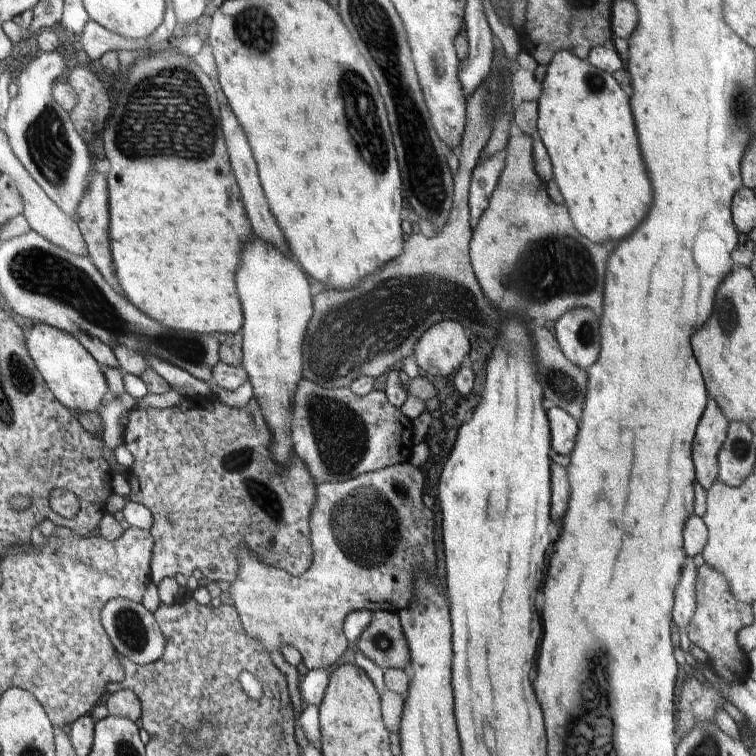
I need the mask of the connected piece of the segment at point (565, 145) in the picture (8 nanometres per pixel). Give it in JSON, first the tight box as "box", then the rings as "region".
{"box":[535,50,651,244],"region":[[[565,50],[555,52],[553,58],[551,58],[551,64],[545,70],[545,80],[541,82],[541,96],[537,100],[537,134],[535,136],[545,146],[545,152],[549,156],[549,162],[551,162],[551,168],[553,168],[553,182],[557,184],[557,188],[563,196],[563,202],[565,202],[563,206],[567,208],[571,224],[573,224],[573,228],[579,236],[583,236],[591,242],[597,242],[597,244],[605,242],[605,240],[621,240],[641,222],[641,218],[645,216],[645,212],[649,208],[649,202],[651,202],[651,186],[647,182],[645,168],[643,168],[643,162],[641,162],[641,156],[639,156],[637,138],[635,138],[635,130],[633,130],[633,120],[631,120],[631,112],[629,112],[629,98],[619,88],[619,84],[611,78],[611,74],[605,74],[605,72],[589,66],[587,62],[577,60],[573,54],[569,54]]]}

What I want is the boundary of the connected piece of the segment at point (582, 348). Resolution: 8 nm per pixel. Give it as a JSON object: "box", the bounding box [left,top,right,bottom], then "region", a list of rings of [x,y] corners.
{"box":[549,308,597,370],"region":[[[571,308],[549,326],[561,354],[581,370],[597,360],[597,318],[589,308]]]}

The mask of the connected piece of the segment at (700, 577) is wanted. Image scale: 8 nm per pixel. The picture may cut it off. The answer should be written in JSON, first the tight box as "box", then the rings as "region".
{"box":[687,564,755,684],"region":[[[707,564],[699,566],[695,582],[695,612],[687,624],[687,638],[707,656],[709,668],[715,672],[715,676],[727,684],[749,678],[747,654],[737,644],[737,632],[751,624],[755,624],[751,606],[731,596],[725,576]]]}

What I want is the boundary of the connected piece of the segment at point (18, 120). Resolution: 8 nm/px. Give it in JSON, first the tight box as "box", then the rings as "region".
{"box":[3,52,93,218],"region":[[[59,52],[41,54],[29,64],[13,70],[17,96],[9,100],[3,120],[3,134],[11,154],[25,168],[29,178],[45,192],[45,196],[69,218],[73,218],[93,172],[93,148],[77,136],[67,112],[51,98],[51,84],[63,74],[65,62]]]}

